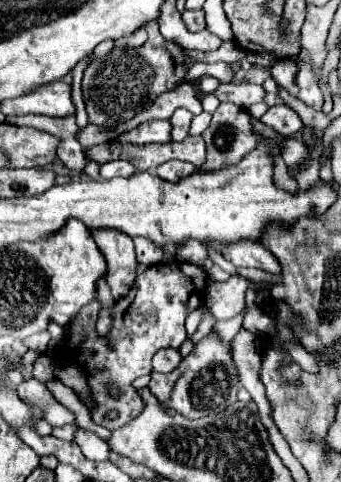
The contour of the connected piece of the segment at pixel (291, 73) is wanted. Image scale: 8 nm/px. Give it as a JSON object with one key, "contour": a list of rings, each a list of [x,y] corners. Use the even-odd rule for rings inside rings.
{"contour":[[[283,59],[271,69],[272,78],[292,96],[297,97],[299,87],[296,83],[297,67],[289,59]]]}

